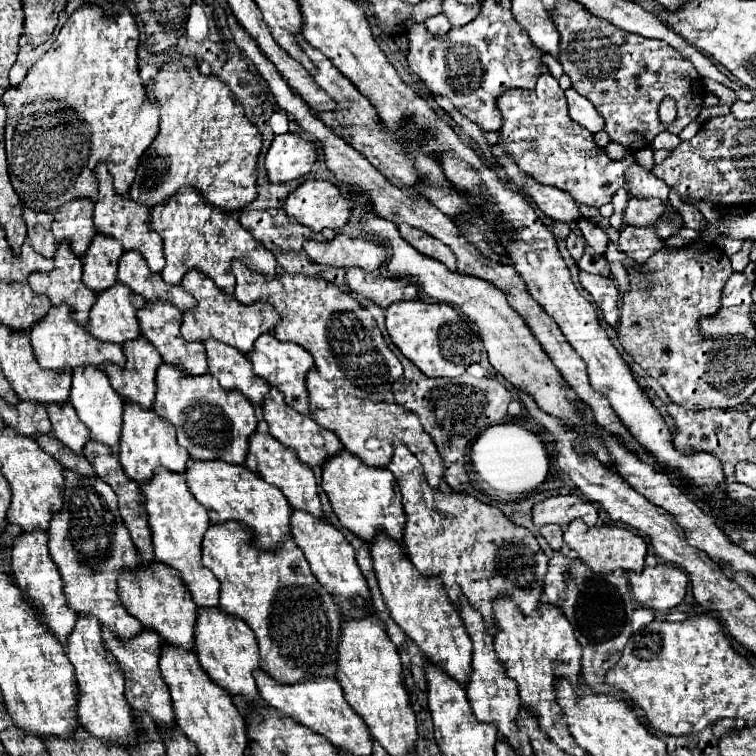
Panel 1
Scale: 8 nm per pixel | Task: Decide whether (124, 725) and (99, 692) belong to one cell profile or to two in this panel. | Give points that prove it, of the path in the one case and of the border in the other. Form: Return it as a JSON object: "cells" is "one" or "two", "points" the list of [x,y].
{"cells":"one","points":[[108,696]]}

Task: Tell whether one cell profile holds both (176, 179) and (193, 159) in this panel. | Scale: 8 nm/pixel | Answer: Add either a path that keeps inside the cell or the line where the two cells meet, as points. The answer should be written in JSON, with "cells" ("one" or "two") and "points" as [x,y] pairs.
{"cells":"one","points":[[175,162]]}

